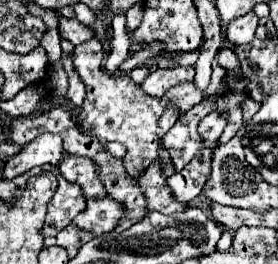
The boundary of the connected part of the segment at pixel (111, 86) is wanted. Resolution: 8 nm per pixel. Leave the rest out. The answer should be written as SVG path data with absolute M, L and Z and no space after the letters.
M91 38L91 40L75 46L73 70L79 74L81 82L87 88L87 96L85 96L85 102L83 102L81 112L77 116L77 122L83 130L91 132L93 136L97 136L105 142L125 144L127 154L123 160L125 160L127 172L131 176L137 176L141 168L147 168L151 162L155 162L159 158L167 158L167 152L157 142L157 120L159 120L161 112L165 110L165 104L175 102L181 112L187 112L189 108L193 108L201 100L216 94L226 75L226 70L223 70L221 66L214 67L209 87L205 91L195 88L193 82L181 82L175 88L171 88L163 98L151 98L129 76L117 76L115 78L115 76L107 74L102 68L104 57L103 45L97 38Z

